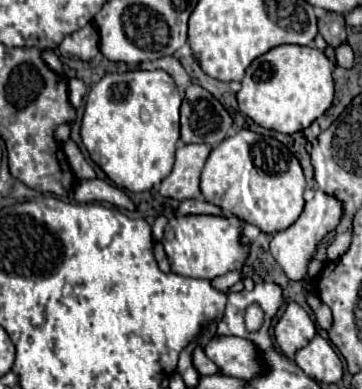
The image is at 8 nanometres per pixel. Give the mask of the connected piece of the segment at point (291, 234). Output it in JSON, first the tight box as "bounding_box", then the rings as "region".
{"bounding_box":[269,190,341,290],"region":[[[321,190],[313,192],[313,198],[305,202],[305,208],[301,212],[301,216],[283,232],[277,232],[269,244],[269,250],[273,254],[273,258],[279,262],[279,266],[283,268],[283,272],[287,274],[289,280],[293,282],[303,282],[305,290],[311,290],[311,282],[305,280],[307,278],[307,264],[315,254],[317,244],[323,240],[323,236],[331,230],[335,230],[335,226],[339,224],[339,216],[341,216],[341,204],[333,198],[323,194]]]}

